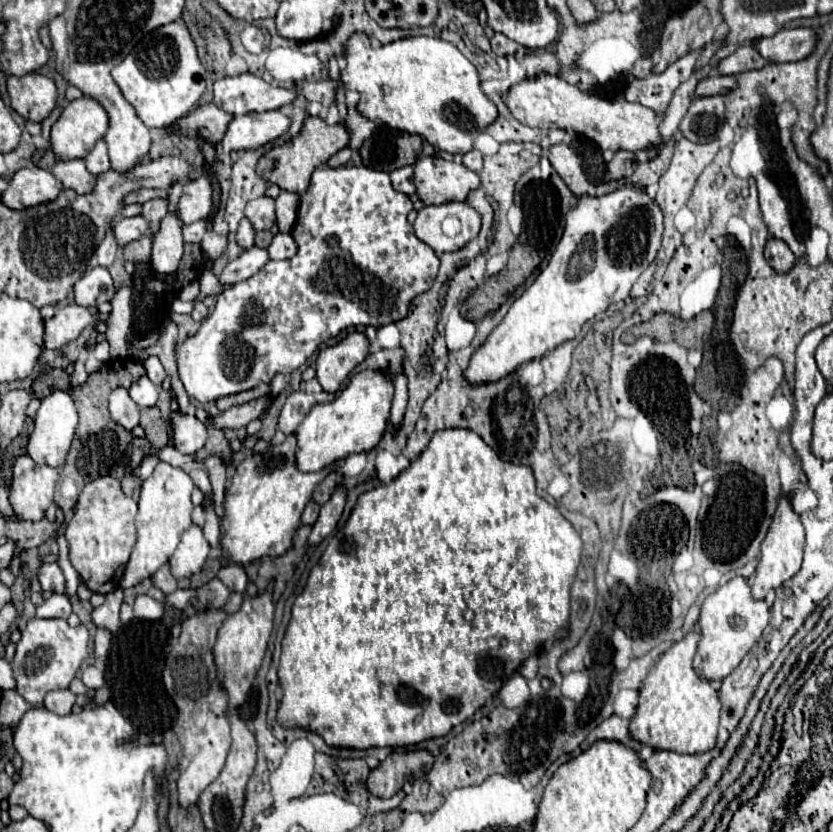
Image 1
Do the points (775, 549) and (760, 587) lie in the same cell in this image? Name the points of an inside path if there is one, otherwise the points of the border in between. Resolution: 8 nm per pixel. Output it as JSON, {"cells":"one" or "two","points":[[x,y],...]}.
{"cells":"one","points":[[764,568]]}

